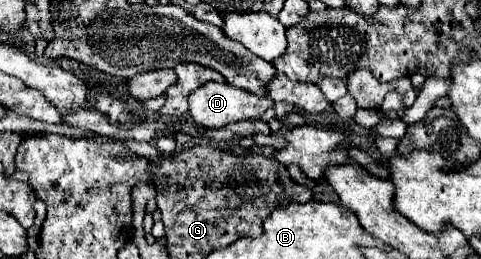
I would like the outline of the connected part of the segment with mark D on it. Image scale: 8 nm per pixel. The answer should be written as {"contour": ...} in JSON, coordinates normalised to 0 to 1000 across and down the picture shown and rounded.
{"contour":[[[426,320],[414,344],[405,344],[393,367],[393,436],[414,490],[435,490],[435,498],[455,498],[468,490],[484,467],[509,467],[509,459],[538,459],[559,413],[572,398],[555,375],[530,375],[526,359],[514,359],[497,336],[484,336],[476,320]]]}

